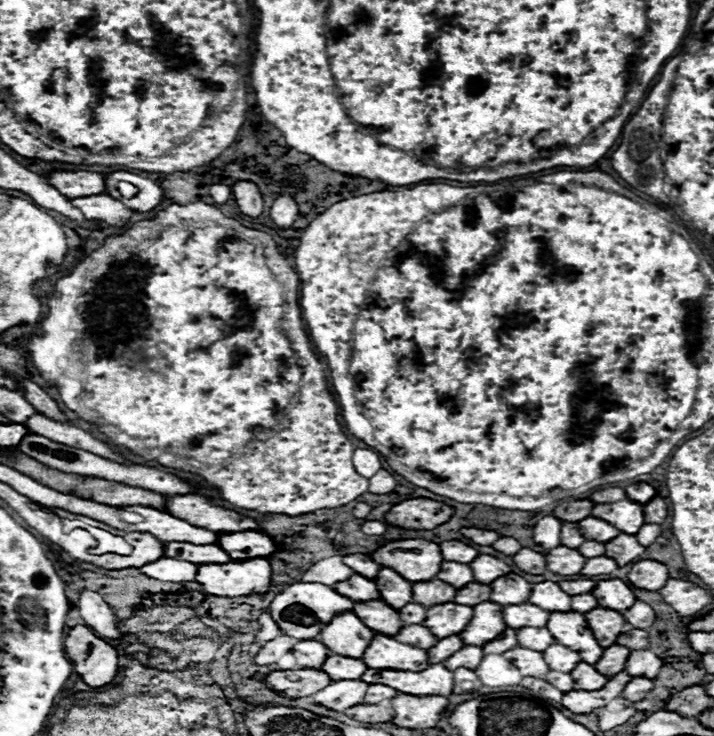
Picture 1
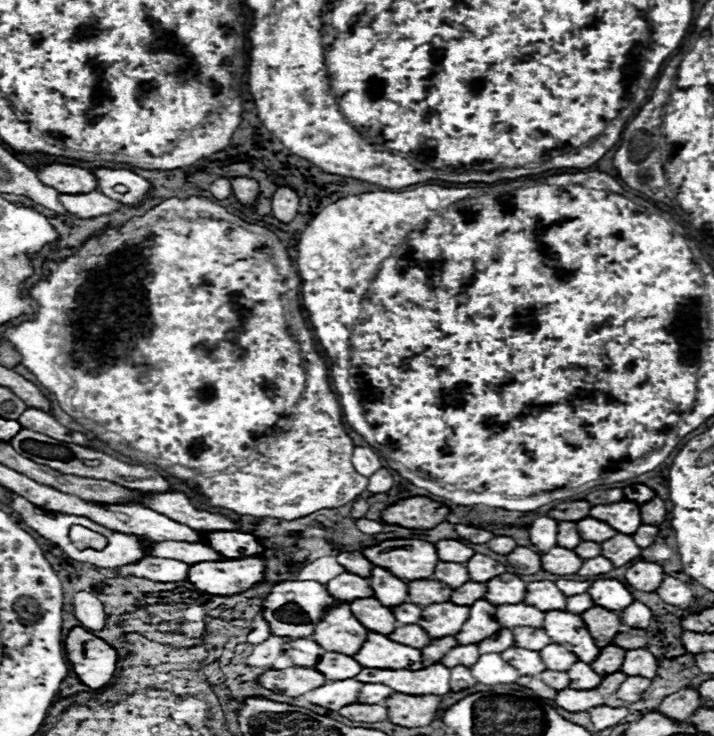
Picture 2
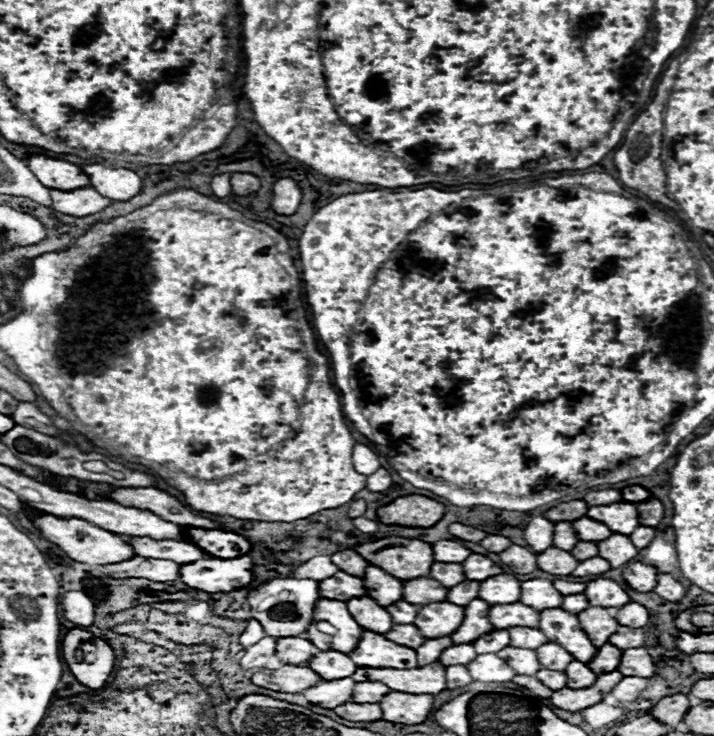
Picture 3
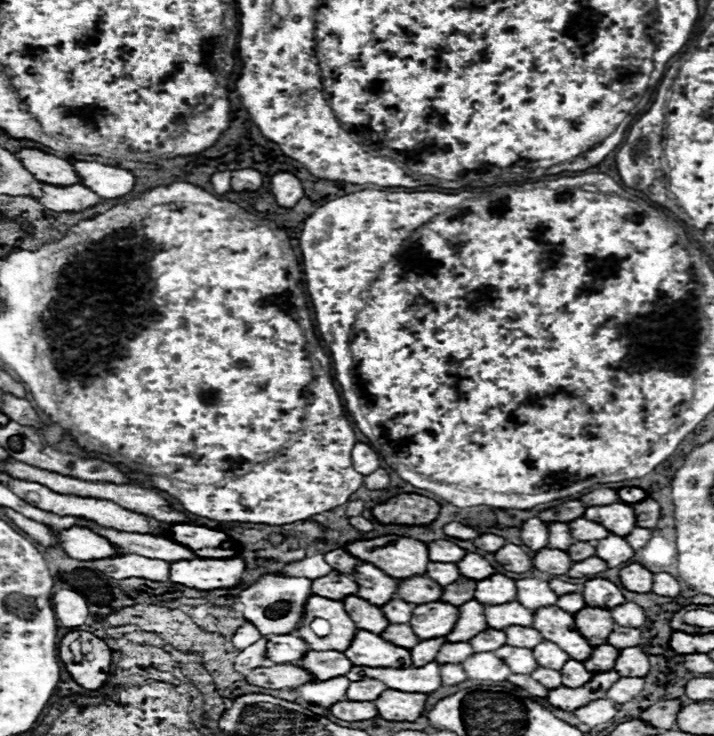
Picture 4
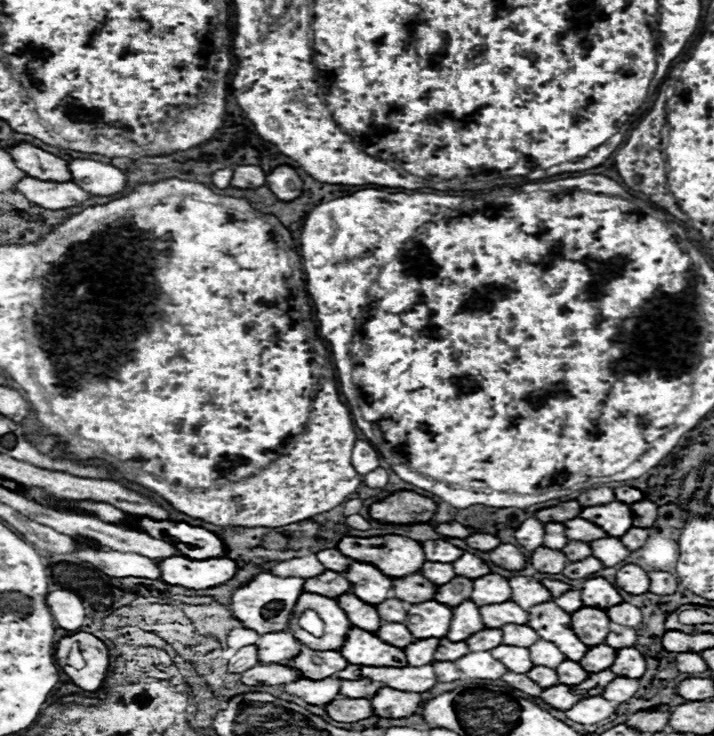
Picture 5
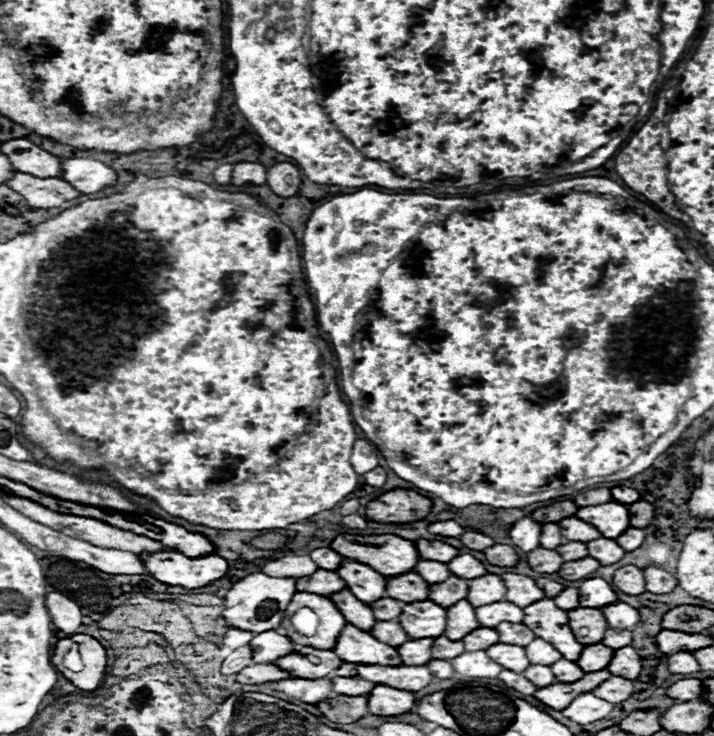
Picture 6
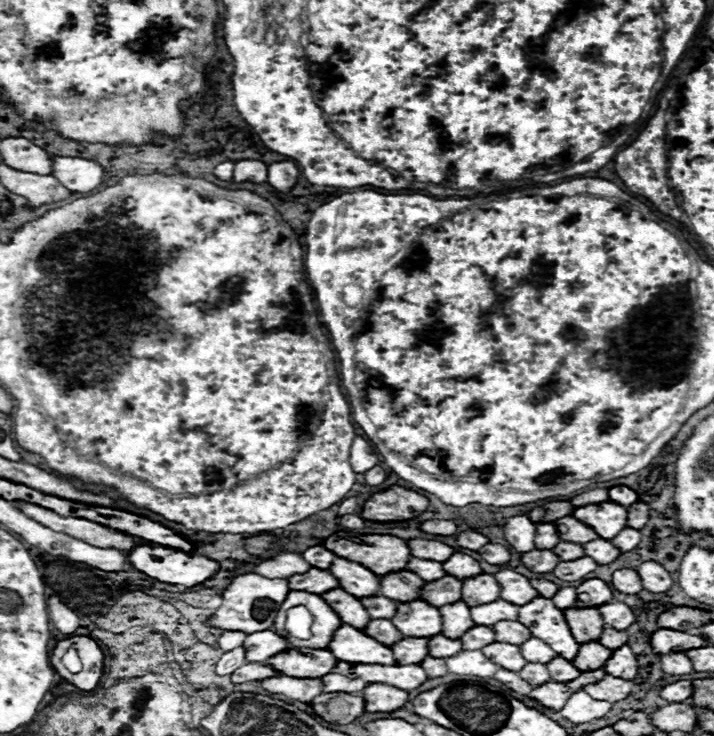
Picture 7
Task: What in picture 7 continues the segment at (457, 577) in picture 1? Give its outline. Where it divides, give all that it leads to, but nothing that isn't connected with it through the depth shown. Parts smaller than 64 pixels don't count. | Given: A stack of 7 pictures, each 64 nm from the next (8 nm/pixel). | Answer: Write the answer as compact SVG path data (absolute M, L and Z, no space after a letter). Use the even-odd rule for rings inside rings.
M410 558L408 562L408 568L410 572L418 574L422 580L426 582L432 582L432 580L440 580L446 576L444 568L442 568L442 562L434 562L434 560L422 560L422 558Z

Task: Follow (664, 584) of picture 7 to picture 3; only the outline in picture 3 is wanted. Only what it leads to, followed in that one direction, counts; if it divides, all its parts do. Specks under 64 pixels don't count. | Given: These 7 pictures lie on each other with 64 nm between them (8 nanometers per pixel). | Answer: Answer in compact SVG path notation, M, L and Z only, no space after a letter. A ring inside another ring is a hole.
M670 574L658 576L658 586L654 588L654 592L668 602L680 602L686 596L686 588L678 580L674 580Z

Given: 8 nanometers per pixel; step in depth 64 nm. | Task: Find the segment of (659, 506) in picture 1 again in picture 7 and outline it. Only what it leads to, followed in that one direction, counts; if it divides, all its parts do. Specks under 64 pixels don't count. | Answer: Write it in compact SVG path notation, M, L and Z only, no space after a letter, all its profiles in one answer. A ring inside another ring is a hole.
M636 502L636 504L628 506L626 512L628 512L628 522L626 524L632 526L632 528L636 528L636 530L644 528L646 522L650 520L650 506L644 504L644 502Z

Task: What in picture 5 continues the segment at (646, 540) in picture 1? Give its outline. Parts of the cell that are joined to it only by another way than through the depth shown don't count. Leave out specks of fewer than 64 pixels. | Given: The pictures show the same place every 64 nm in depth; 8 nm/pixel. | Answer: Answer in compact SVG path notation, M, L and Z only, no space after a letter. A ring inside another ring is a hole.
M632 528L632 532L628 532L628 536L622 536L620 540L628 550L638 550L648 540L648 528Z

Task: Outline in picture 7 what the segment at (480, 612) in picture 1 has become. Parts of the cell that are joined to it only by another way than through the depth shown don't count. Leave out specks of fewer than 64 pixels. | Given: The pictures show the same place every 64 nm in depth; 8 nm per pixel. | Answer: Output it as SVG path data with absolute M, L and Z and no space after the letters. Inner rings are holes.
M454 602L452 606L442 606L440 614L444 618L444 636L460 638L468 628L474 628L474 620L470 616L470 606L466 602Z

